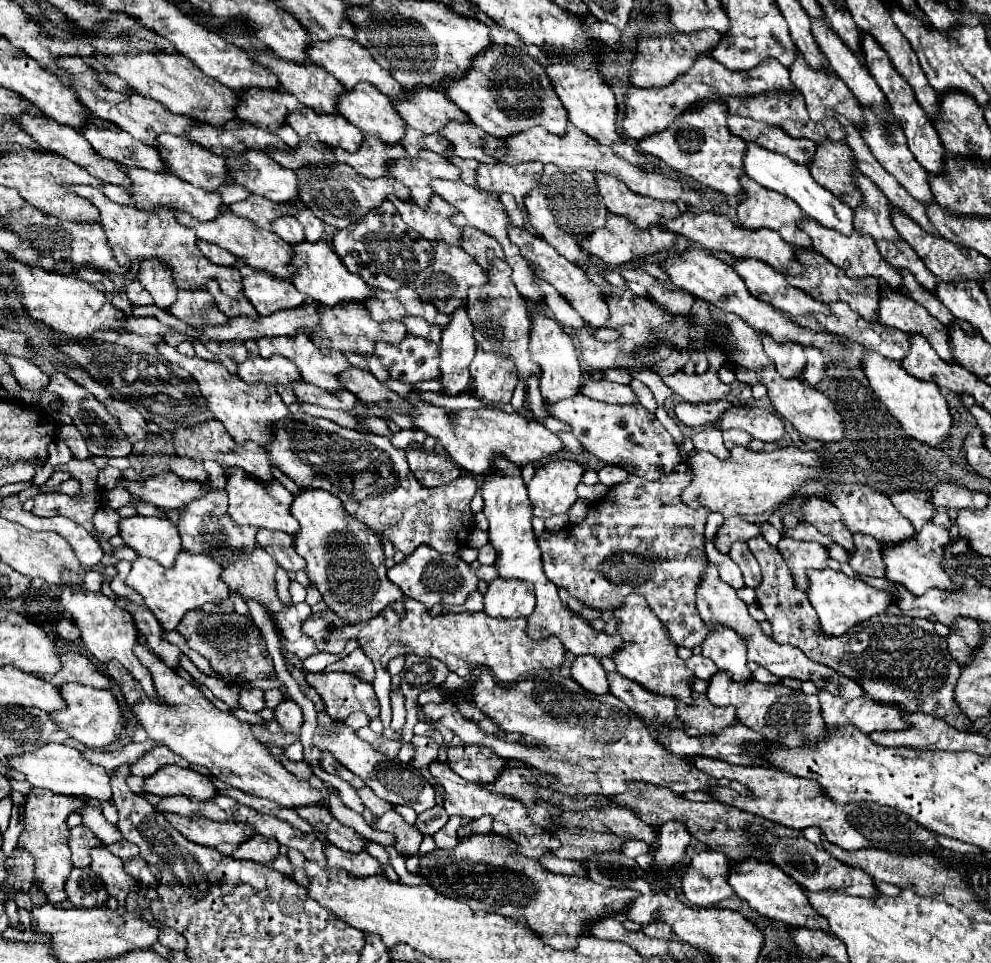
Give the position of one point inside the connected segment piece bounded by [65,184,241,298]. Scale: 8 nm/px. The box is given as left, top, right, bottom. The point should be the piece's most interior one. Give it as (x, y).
(133, 234)

